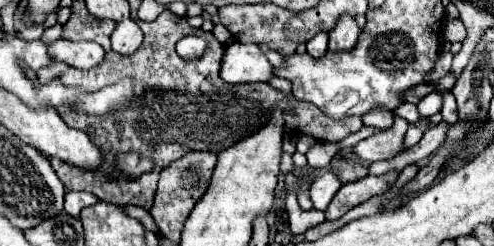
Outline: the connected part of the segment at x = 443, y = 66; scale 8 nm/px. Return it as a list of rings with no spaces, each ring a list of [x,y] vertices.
[[[445,51],[445,53],[441,53],[439,55],[439,59],[437,59],[437,63],[435,63],[435,69],[433,69],[433,73],[431,73],[431,77],[427,79],[427,83],[435,83],[437,79],[441,79],[449,69],[451,69],[451,61],[453,61],[453,53],[451,51]]]

